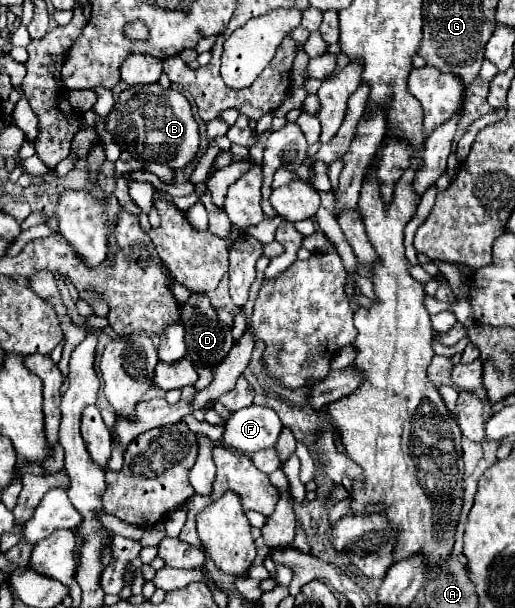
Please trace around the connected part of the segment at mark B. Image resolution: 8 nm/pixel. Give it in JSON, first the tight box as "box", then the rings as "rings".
{"box":[107,83,201,169],"rings":[[[159,83],[125,89],[107,117],[107,127],[117,137],[119,147],[123,151],[131,151],[135,159],[145,163],[161,161],[171,169],[185,169],[191,165],[201,145],[199,125],[185,95],[175,89],[161,89]]]}

